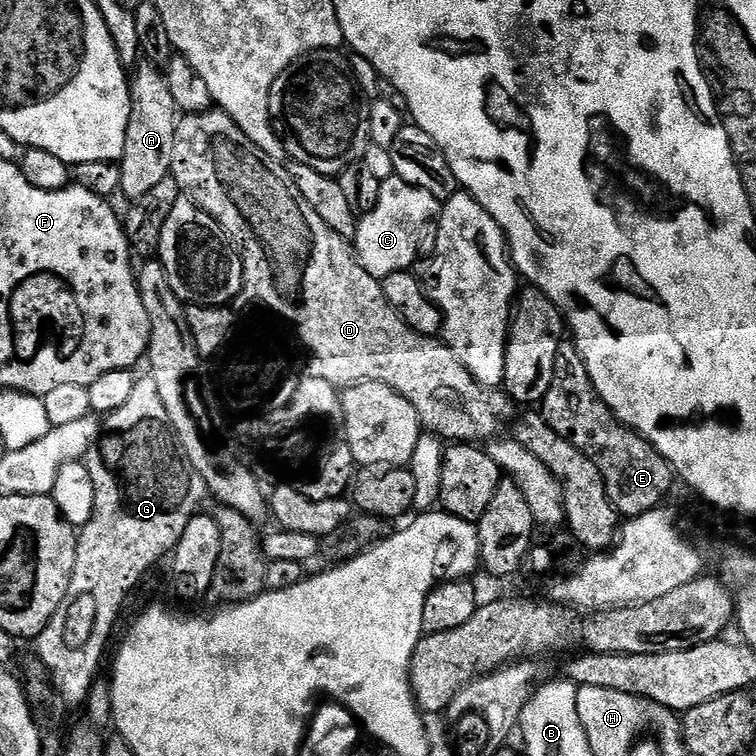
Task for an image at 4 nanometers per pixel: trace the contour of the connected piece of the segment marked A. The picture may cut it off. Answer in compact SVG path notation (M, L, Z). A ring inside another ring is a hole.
M141 59L131 69L130 83L130 122L126 126L126 146L122 150L122 158L118 162L121 170L119 191L128 202L146 198L158 182L169 179L172 175L174 158L174 138L178 123L178 109L174 98L170 95L170 86L165 69L159 64Z

